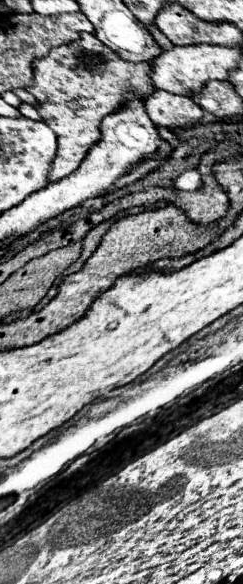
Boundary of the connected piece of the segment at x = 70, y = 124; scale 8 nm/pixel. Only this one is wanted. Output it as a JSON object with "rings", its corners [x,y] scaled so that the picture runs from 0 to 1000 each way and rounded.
{"rings":[[[325,57],[325,70],[292,70],[284,77],[259,80],[218,80],[202,84],[193,98],[144,101],[136,104],[136,146],[111,149],[111,156],[152,170],[152,193],[169,197],[177,211],[235,231],[235,265],[218,272],[218,289],[210,289],[210,310],[276,303],[276,296],[309,293],[325,279],[358,269],[358,259],[416,238],[416,204],[449,193],[473,193],[498,187],[531,163],[572,163],[605,166],[630,159],[630,142],[621,142],[621,108],[539,108],[498,101],[465,84],[424,77],[383,57]]]}

